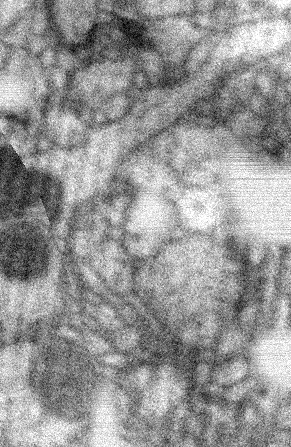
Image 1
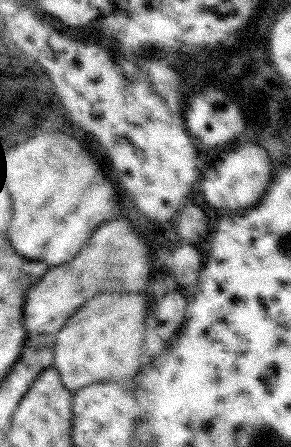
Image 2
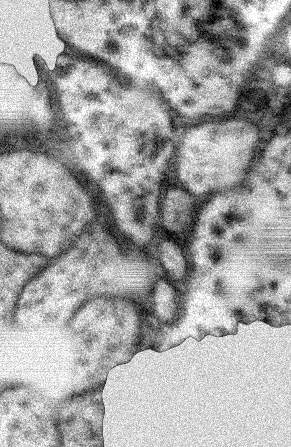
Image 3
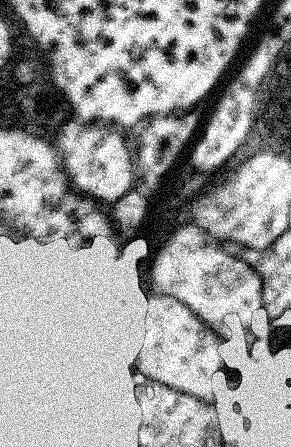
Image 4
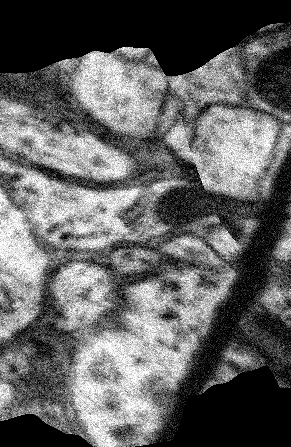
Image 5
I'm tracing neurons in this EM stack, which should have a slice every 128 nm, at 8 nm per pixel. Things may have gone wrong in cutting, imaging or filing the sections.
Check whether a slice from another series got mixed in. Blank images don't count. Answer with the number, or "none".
1

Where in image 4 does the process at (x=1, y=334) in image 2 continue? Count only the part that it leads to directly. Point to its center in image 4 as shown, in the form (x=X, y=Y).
(x=290, y=288)

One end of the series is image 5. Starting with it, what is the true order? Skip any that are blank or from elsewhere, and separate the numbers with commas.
5, 4, 3, 2

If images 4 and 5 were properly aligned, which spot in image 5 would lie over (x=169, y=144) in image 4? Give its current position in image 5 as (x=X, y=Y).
(x=62, y=227)

